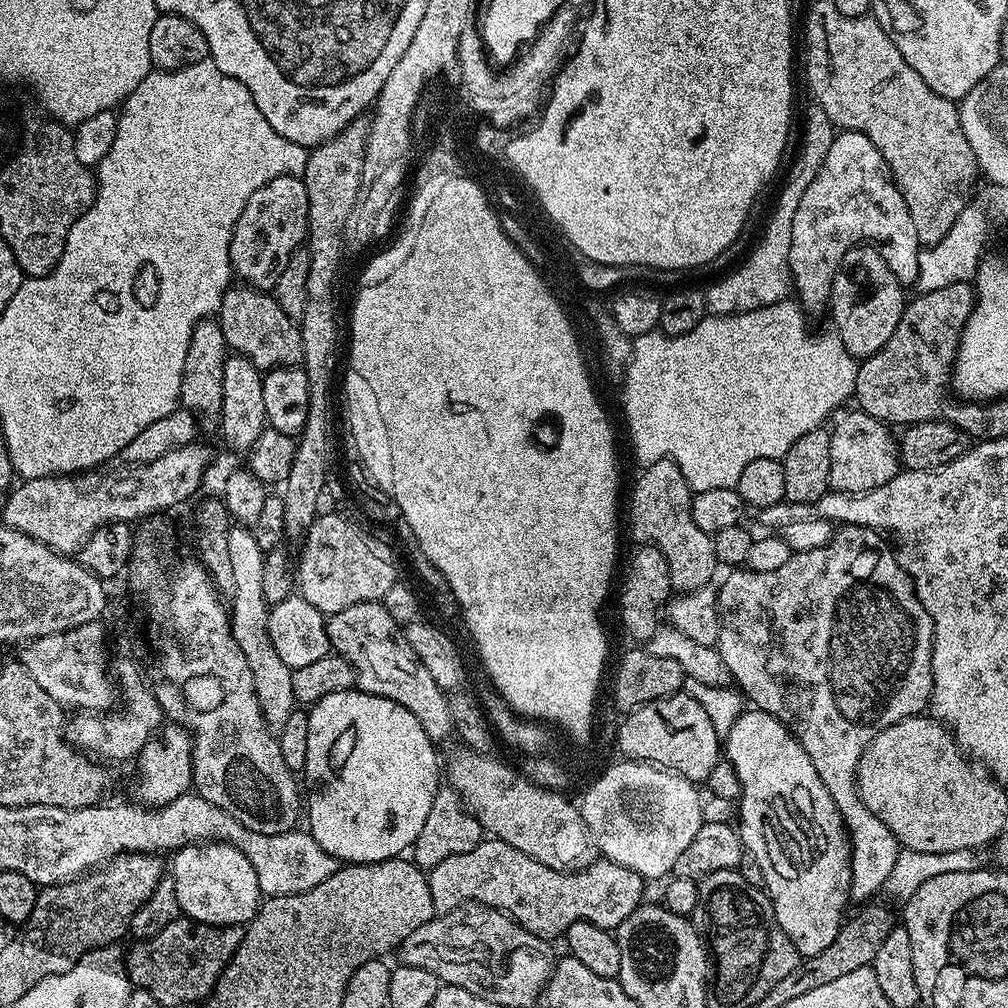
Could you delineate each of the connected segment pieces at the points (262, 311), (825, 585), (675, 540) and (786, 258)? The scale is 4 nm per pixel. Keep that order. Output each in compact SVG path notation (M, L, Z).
M229 286L220 303L218 323L229 349L237 356L246 357L255 368L295 368L304 359L299 323L292 320L286 310L278 306L275 295L267 291Z
M845 524L837 527L832 534L832 541L825 548L818 550L806 550L805 552L793 552L778 570L766 570L765 572L749 572L747 570L732 570L721 584L718 584L716 593L716 605L720 615L720 629L715 648L720 652L722 662L726 664L731 683L749 701L752 700L761 712L768 712L774 718L778 718L788 727L793 738L810 754L810 762L814 762L814 770L818 770L818 778L826 790L830 790L830 798L834 798L834 806L840 812L844 820L844 830L848 834L848 843L852 846L852 891L851 899L868 902L877 891L883 889L886 878L890 878L890 870L894 870L894 862L898 862L898 854L902 850L900 843L890 834L890 826L882 822L882 818L876 818L867 809L860 797L857 788L856 771L863 752L867 750L876 735L894 722L902 722L902 718L919 716L929 707L932 698L932 619L926 614L926 606L916 593L916 585L911 576L900 565L897 553L888 549L888 544L877 529L863 528L857 524Z
M665 458L647 465L641 472L644 473L637 478L636 485L632 488L632 501L628 504L628 524L632 527L633 538L640 540L636 542L641 545L652 544L658 550L662 550L662 554L670 566L673 589L677 593L683 594L692 592L696 588L709 587L713 583L712 575L715 574L716 568L718 569L716 551L712 545L713 537L707 536L705 532L698 530L698 526L694 526L692 517L694 493L689 488L682 470L678 470L678 466L672 460Z
M812 106L804 120L804 141L800 144L800 153L796 156L796 165L776 200L776 209L764 228L764 237L756 244L756 249L733 270L729 276L721 278L704 292L707 311L718 316L732 316L736 312L758 310L774 302L785 299L793 287L794 281L790 270L790 238L794 234L794 213L806 186L814 182L826 154L830 154L832 139L838 134L832 120L819 106Z

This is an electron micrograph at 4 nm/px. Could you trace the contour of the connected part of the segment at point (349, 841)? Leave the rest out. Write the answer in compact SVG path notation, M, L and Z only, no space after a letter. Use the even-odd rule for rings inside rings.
M359 690L326 694L316 704L311 705L308 712L310 722L310 738L306 741L306 766L302 773L303 783L306 785L306 825L307 831L337 862L344 864L377 864L383 860L394 860L403 857L411 849L422 831L426 818L430 815L430 805L434 803L434 794L442 787L442 764L436 761L437 745L422 730L422 722L406 710L406 706L398 706L398 702L390 702L390 698L382 698L374 694L366 694Z

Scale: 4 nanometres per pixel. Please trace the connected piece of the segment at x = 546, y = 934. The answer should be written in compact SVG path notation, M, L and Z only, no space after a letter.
M495 838L481 839L480 844L474 846L474 850L466 854L454 854L454 858L438 862L438 866L430 869L427 877L430 898L434 898L437 913L453 912L455 908L465 907L466 902L485 904L487 908L497 908L499 912L505 912L511 920L517 920L527 932L549 942L555 941L555 936L556 939L563 937L564 931L571 924L583 920L609 930L619 928L622 921L630 918L630 914L634 914L634 910L640 907L645 899L646 887L643 876L612 860L597 859L595 864L582 869L581 872L559 872L550 870L550 866L542 866L542 862L522 854L522 850L514 850L514 846Z

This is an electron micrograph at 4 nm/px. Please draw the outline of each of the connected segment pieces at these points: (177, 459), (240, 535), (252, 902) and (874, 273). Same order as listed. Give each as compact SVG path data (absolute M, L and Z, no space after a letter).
M193 442L181 448L171 448L162 454L162 458L154 458L154 462L129 467L121 476L112 476L81 492L80 484L76 481L79 479L71 475L24 480L7 493L3 523L16 532L42 542L54 552L76 554L90 534L94 534L94 530L103 524L143 522L190 499L207 468L207 450L200 442Z
M234 526L230 530L230 559L234 573L234 594L230 597L230 619L234 642L242 646L242 654L246 654L246 662L250 665L250 674L254 674L254 694L258 694L258 706L264 715L264 721L273 730L279 730L290 718L292 712L297 711L298 705L294 698L294 686L292 685L292 669L278 658L278 650L274 650L274 642L270 642L270 630L268 629L268 610L270 605L266 602L266 594L262 594L262 566L266 553L258 546L254 534L250 528Z
M219 842L187 843L175 849L172 858L170 878L178 894L178 906L187 919L218 926L244 926L254 919L262 903L262 893L258 874L254 874L254 866L250 866L250 858L242 850Z
M861 242L844 255L844 263L832 279L832 298L830 313L835 336L846 346L846 350L861 362L868 356L878 353L886 342L890 342L890 334L898 326L898 318L902 318L906 303L905 285L890 270L890 266L882 258L882 254L873 245Z

